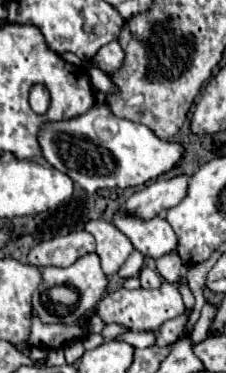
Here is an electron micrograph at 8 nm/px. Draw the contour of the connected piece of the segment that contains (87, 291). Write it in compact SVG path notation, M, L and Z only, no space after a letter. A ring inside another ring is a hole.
M88 253L88 255L80 257L80 259L76 259L76 263L72 263L70 267L44 267L44 269L42 269L42 283L40 283L38 291L36 291L34 297L32 297L32 307L34 307L34 311L42 317L42 321L46 321L46 323L58 323L58 321L70 323L70 321L76 321L76 319L88 315L88 313L96 307L96 303L102 299L106 287L108 287L108 277L106 277L106 273L104 273L102 267L100 267L100 257L98 257L96 253ZM56 285L66 285L66 287L78 291L78 295L80 295L80 301L78 301L78 305L74 307L74 311L72 311L70 315L60 317L60 315L56 315L52 309L48 309L50 301L48 301L46 293L48 293L50 287L56 287Z

